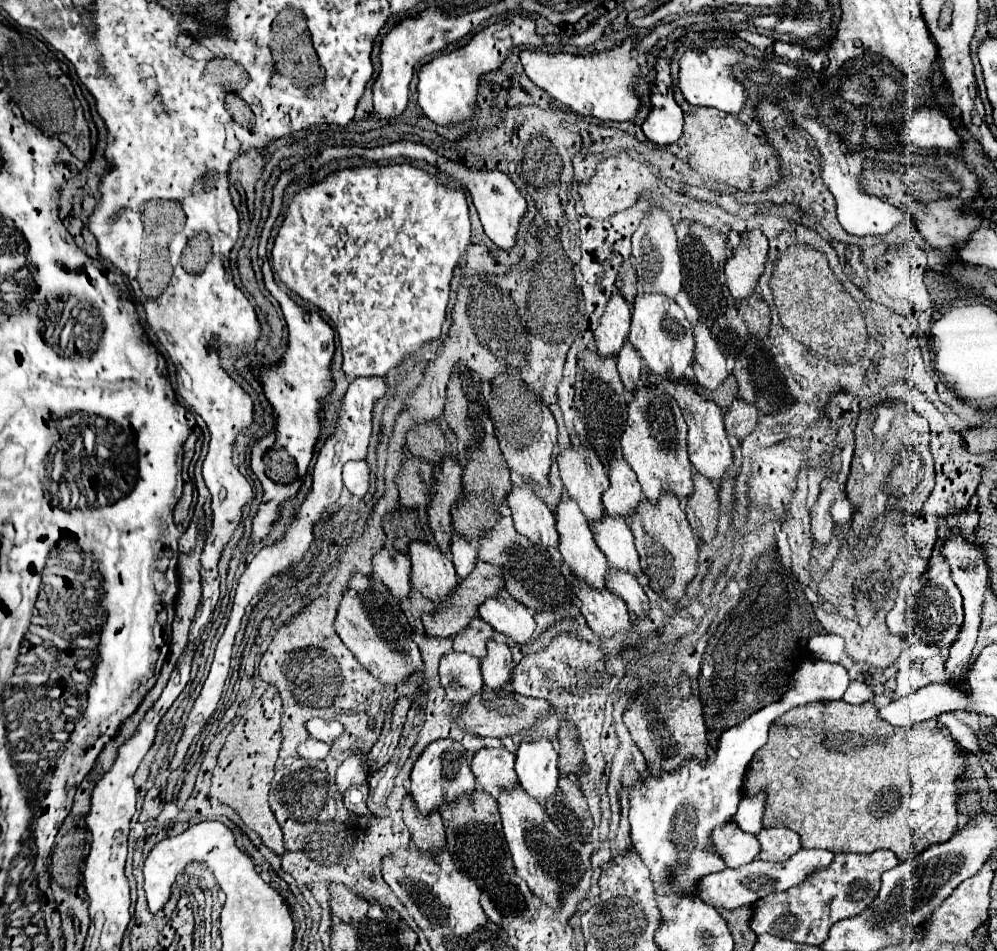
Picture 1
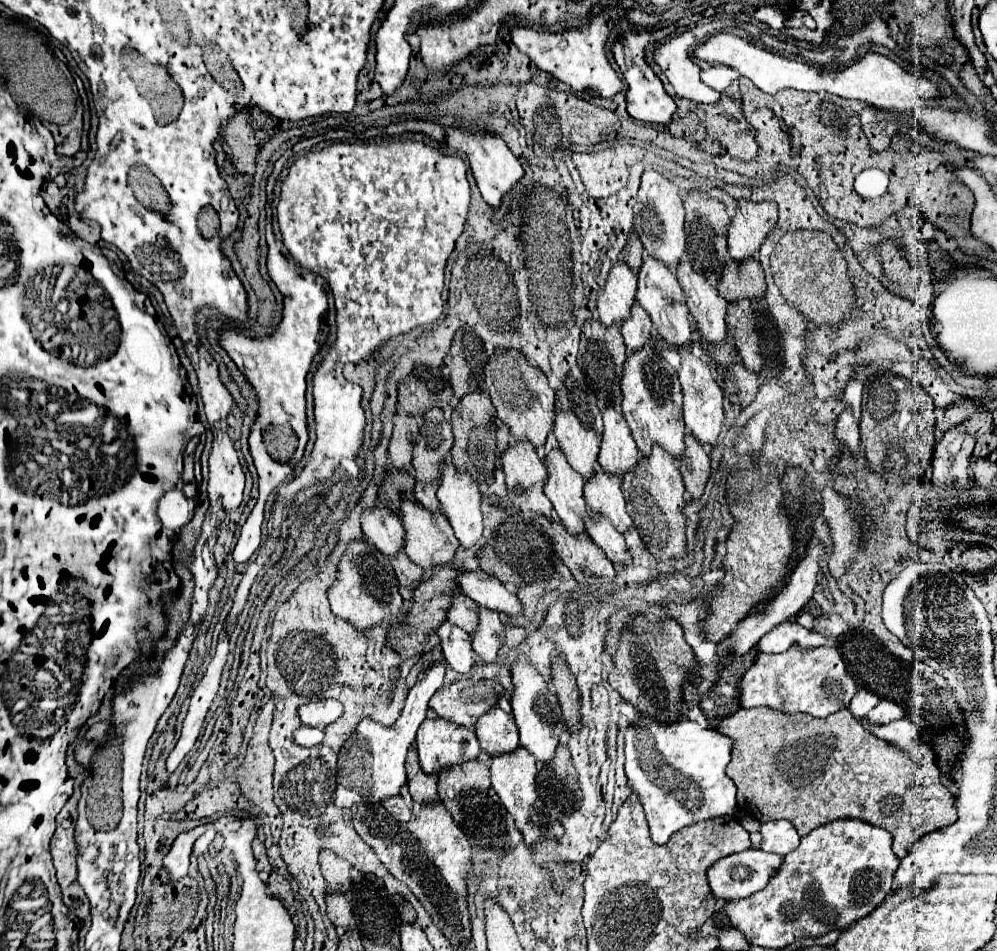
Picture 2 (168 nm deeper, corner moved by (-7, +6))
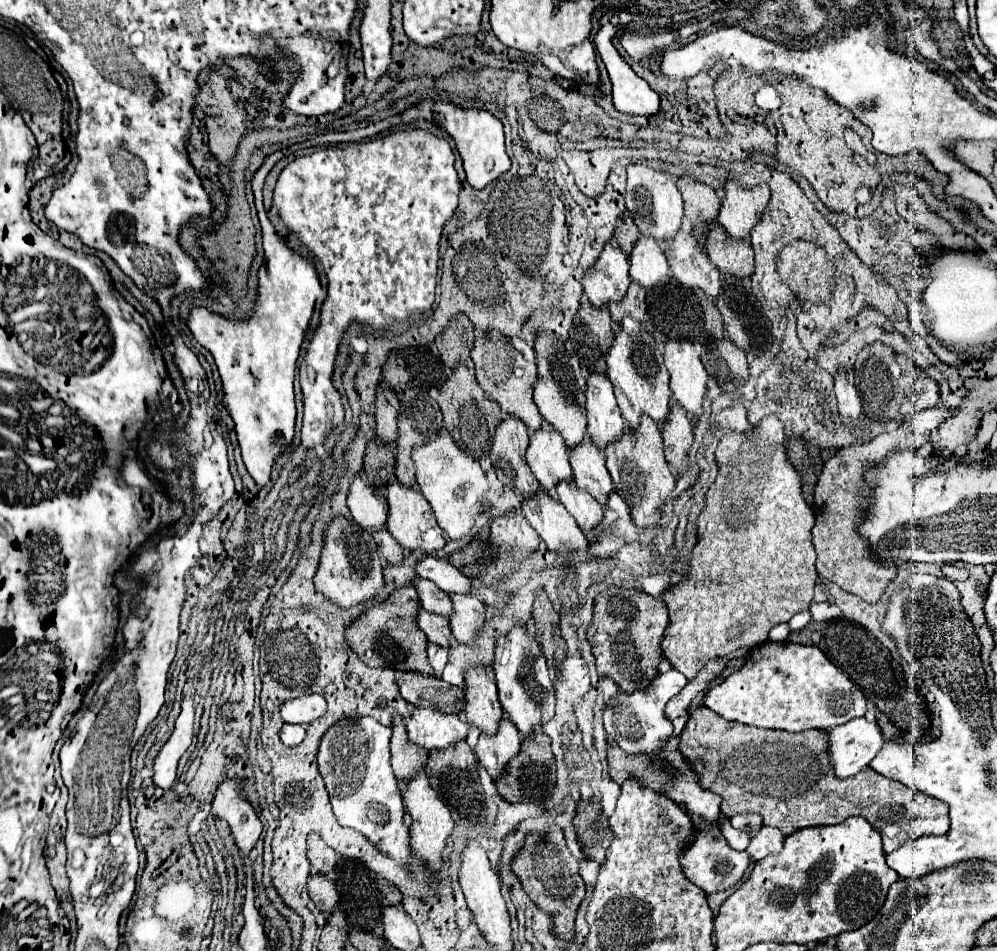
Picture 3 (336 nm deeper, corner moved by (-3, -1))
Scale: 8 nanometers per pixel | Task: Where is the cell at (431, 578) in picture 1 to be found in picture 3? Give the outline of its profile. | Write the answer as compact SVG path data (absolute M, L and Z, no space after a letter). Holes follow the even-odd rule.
M389 478L385 488L387 488L387 506L389 506L387 530L393 534L393 538L397 538L397 542L403 548L417 550L423 554L431 554L433 550L443 548L445 546L443 530L437 526L437 520L433 518L433 510L425 502L423 494L417 488L409 488L409 486L397 482L397 478Z

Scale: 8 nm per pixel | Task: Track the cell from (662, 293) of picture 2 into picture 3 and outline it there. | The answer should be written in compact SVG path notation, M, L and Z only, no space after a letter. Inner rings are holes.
M639 236L629 256L629 276L643 288L669 282L669 266L661 244L655 238Z

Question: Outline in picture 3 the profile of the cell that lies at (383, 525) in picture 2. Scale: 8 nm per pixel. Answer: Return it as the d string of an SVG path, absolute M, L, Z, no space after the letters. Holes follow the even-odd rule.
M361 474L353 476L353 482L351 482L349 494L347 494L347 506L353 514L353 520L359 526L363 526L367 530L385 526L385 520L387 520L385 494L383 494L383 490L367 484L365 476L361 476Z

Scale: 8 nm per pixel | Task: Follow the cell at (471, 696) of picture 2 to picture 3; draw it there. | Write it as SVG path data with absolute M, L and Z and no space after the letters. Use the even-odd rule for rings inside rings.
M397 672L401 696L417 708L437 708L445 714L457 714L465 708L465 690L451 686L441 678L421 672Z

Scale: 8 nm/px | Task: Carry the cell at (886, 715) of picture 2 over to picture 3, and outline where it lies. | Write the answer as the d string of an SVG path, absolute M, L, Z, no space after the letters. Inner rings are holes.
M855 718L829 730L827 752L835 768L835 776L845 780L867 768L883 746L883 734L877 722Z

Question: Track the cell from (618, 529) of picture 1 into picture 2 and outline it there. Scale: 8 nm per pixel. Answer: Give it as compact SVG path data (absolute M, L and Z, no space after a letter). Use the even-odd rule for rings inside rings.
M599 469L597 475L585 483L585 501L591 513L609 519L619 533L625 533L633 527L633 519L625 511L625 497L619 477L607 475Z

